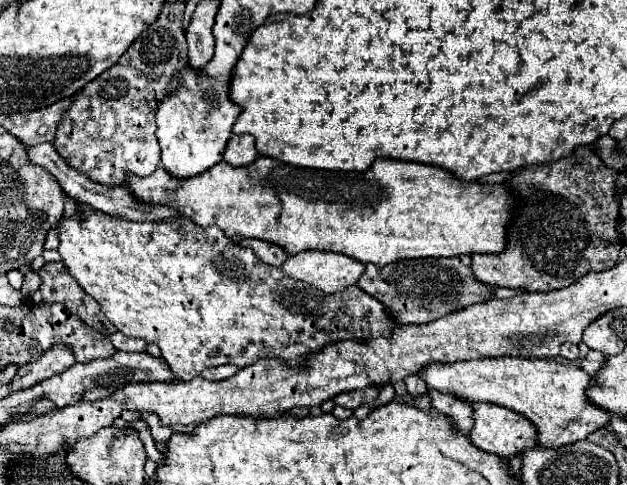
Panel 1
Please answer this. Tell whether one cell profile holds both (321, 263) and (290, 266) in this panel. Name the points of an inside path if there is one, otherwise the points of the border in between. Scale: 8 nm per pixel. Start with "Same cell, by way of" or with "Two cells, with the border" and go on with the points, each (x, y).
Same cell, by way of (306, 265)

